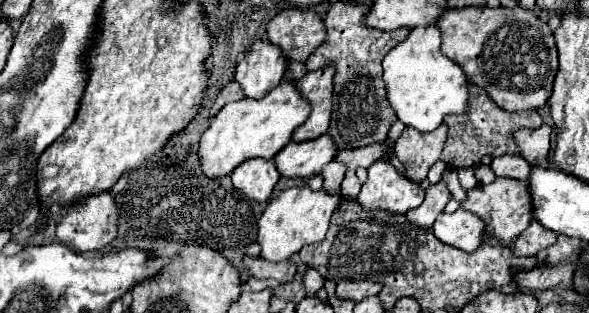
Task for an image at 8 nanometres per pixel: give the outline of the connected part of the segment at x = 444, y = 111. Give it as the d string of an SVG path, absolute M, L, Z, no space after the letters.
M416 27L408 39L392 49L382 61L388 101L404 125L420 133L434 131L446 115L464 115L468 109L468 79L452 59L440 51L442 35L438 27Z

